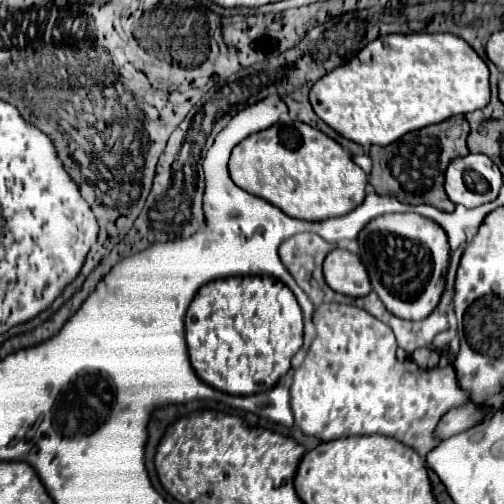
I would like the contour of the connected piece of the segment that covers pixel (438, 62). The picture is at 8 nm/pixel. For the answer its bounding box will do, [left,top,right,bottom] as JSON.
[309,32,491,146]

